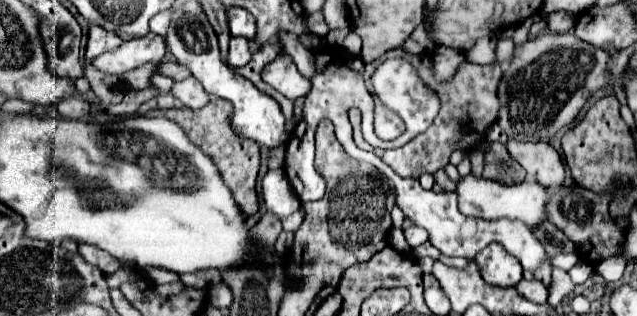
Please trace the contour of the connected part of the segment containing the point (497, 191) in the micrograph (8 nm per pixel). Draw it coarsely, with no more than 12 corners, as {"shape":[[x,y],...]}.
{"shape":[[472,173],[456,185],[464,215],[520,219],[546,217],[540,183],[502,185]]}

